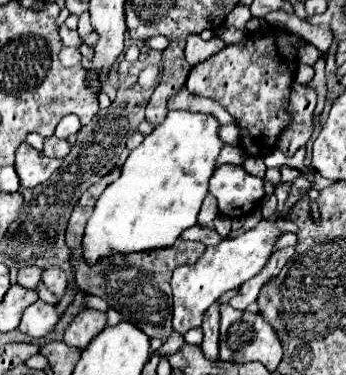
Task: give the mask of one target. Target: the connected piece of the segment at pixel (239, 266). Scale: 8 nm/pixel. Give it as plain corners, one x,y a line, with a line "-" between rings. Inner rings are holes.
262,220
256,228
246,230
236,238
224,238
218,246
208,246
198,262
176,268
170,282
174,300
174,318
172,318
174,332
186,334
190,328
200,326
204,312
212,302
216,302
228,290
238,288
252,276
256,276
260,268
266,264
268,256
272,254
272,246
280,234
282,232
272,222

